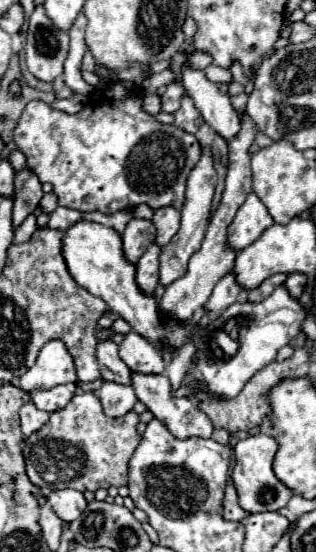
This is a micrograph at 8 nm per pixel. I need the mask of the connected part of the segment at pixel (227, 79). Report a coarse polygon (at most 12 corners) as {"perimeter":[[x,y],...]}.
{"perimeter":[[210,65],[204,69],[207,78],[215,83],[230,83],[229,70]]}

